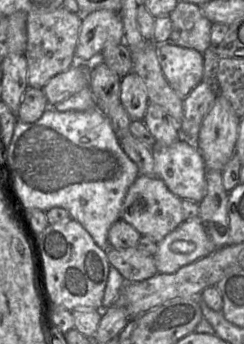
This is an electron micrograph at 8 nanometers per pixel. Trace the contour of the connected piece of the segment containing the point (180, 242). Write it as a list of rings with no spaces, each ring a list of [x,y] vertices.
[[[199,216],[185,219],[175,230],[165,236],[154,254],[158,273],[175,273],[217,249],[209,238]]]

